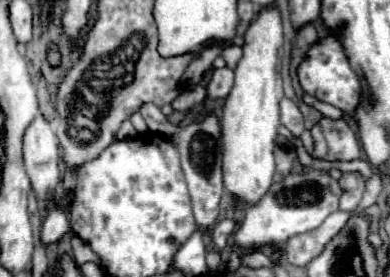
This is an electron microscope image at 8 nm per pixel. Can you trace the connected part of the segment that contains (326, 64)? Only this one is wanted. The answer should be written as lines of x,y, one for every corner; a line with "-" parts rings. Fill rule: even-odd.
329,33
327,37
319,39
319,41
307,51
307,57
305,57
305,59
301,61
301,65
297,67
297,77
299,77
299,83
301,83
301,87
303,87
305,93
317,97
319,101
325,101
325,103
335,105
335,107
341,109
343,113
353,115
355,109
357,109
359,103
361,103
361,93
363,93
361,79
359,79
359,75
351,69
349,57
345,55
345,49
343,49
341,35
337,35
337,33

